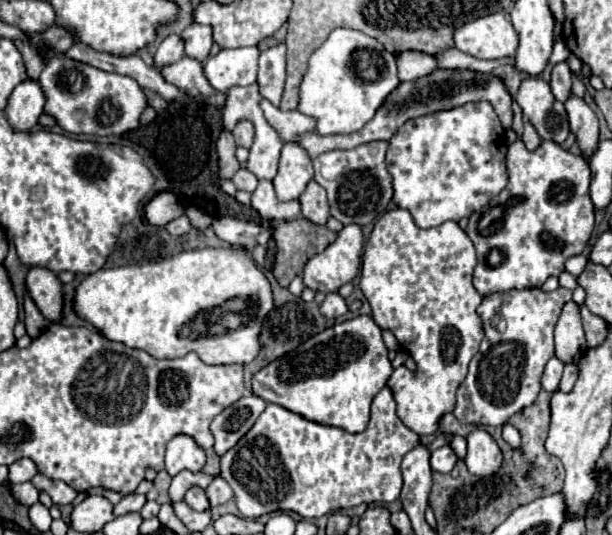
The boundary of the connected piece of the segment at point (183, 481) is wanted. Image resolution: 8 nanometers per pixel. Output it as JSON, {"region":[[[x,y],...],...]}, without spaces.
{"region":[[[181,471],[177,473],[173,479],[171,479],[171,485],[169,485],[169,497],[171,497],[171,503],[179,503],[183,501],[183,495],[187,489],[199,485],[199,487],[207,487],[209,483],[213,481],[211,475],[205,475],[205,473],[191,473],[191,471]]]}

